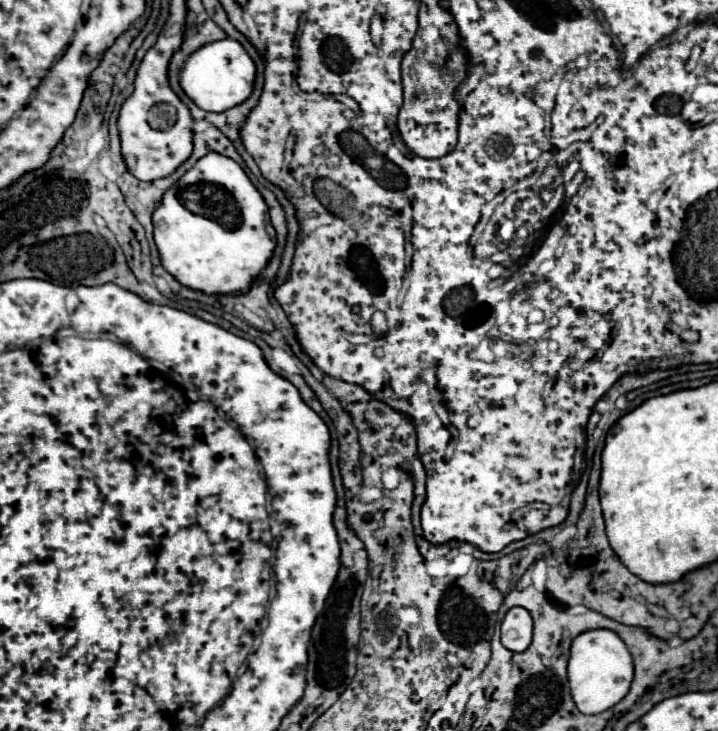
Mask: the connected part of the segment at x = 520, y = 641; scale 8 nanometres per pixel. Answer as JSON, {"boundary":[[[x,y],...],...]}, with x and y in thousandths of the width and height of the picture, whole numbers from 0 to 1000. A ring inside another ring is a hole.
{"boundary":[[[710,832],[699,848],[699,881],[713,892],[730,892],[741,878],[741,843],[730,832]]]}

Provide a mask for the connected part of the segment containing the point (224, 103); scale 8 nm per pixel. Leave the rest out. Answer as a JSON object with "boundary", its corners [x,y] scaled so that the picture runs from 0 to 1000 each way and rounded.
{"boundary":[[[320,52],[295,57],[292,63],[281,63],[281,68],[273,68],[259,82],[259,90],[253,93],[251,101],[251,118],[259,126],[259,131],[290,153],[315,153],[343,140],[354,123],[354,109],[357,109],[357,90],[351,79],[331,57]]]}

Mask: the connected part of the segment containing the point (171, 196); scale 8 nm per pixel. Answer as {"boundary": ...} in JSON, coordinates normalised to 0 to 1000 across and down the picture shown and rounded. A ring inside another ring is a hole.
{"boundary":[[[292,208],[279,216],[226,271],[226,282],[212,293],[214,328],[226,364],[259,394],[284,402],[334,405],[348,399],[351,386],[373,364],[384,339],[384,317],[373,295],[373,282],[343,235],[323,216]]]}

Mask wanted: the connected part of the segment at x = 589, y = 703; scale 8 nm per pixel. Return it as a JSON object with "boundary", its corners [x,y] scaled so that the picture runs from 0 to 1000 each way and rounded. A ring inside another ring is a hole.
{"boundary":[[[844,859],[816,862],[797,876],[791,903],[791,936],[797,944],[797,955],[811,977],[836,977],[861,963],[875,949],[880,925],[880,897],[858,865]]]}

